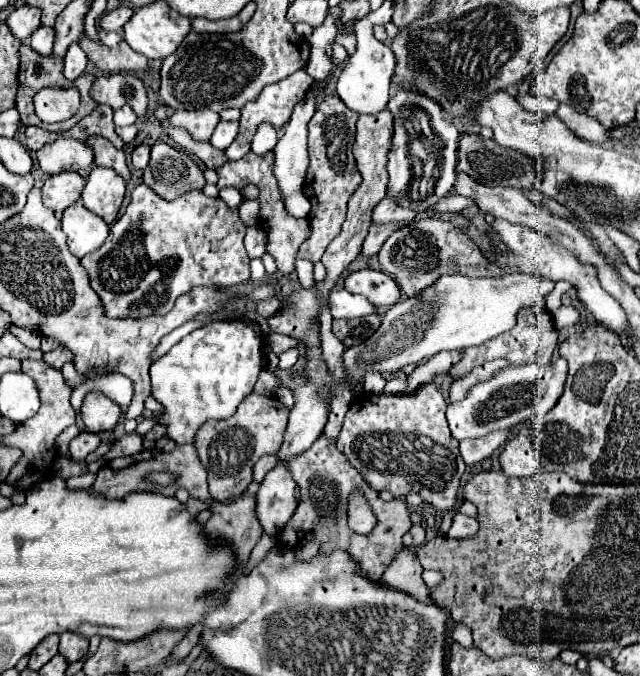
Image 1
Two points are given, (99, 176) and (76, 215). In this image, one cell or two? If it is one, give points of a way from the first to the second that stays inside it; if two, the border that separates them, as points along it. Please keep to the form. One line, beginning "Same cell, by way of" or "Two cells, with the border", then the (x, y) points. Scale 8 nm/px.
Two cells, with the border (81, 200), (86, 209), (89, 209), (90, 211), (92, 211), (92, 213), (98, 215), (98, 217), (104, 219), (104, 221), (110, 226)

